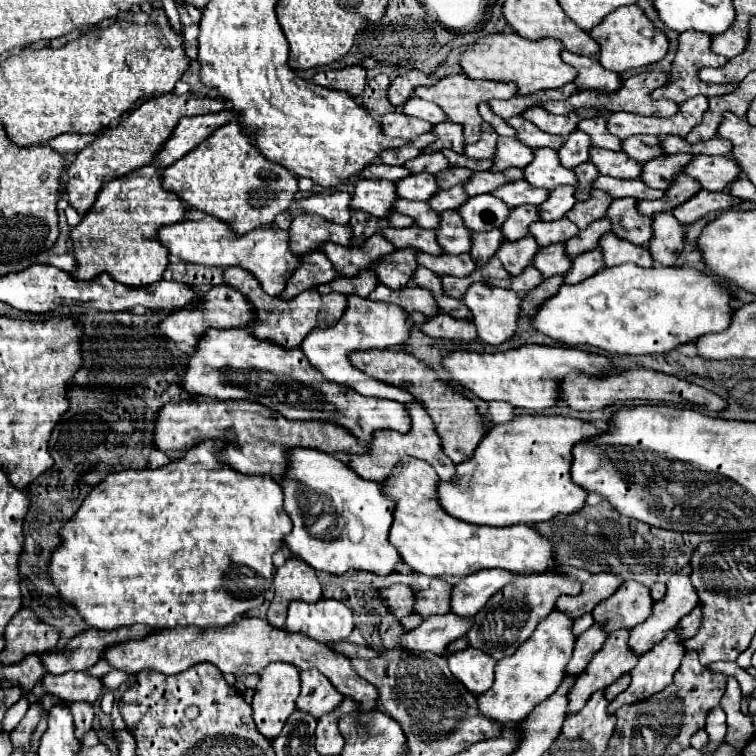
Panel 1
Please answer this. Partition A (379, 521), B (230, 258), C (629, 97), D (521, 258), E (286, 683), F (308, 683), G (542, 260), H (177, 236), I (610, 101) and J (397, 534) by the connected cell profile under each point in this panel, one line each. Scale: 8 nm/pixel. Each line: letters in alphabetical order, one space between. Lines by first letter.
A
B H
C I
D
E
F
G
J

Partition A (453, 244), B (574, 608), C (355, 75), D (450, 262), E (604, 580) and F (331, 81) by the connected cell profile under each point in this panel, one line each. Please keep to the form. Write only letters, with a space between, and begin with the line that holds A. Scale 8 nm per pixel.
A
B E
C F
D

